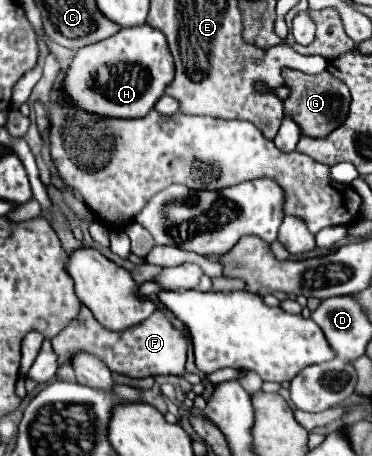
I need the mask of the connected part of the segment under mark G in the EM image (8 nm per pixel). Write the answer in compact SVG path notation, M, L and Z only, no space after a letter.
M285 69L283 77L285 77L285 85L291 89L291 97L285 101L285 115L297 121L303 135L327 137L335 127L343 125L351 103L349 89L343 81L335 79L329 71L323 71L319 75L305 75L301 71Z

